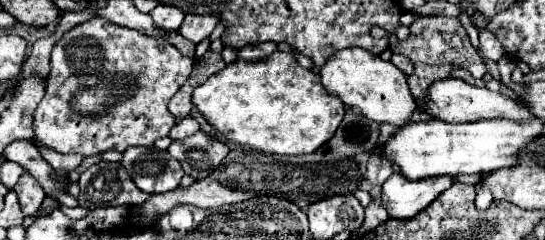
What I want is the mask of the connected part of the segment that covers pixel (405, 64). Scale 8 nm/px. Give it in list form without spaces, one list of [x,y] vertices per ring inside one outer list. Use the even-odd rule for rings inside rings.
[[[393,53],[391,63],[393,63],[395,67],[399,67],[405,75],[411,75],[411,73],[413,73],[413,63],[411,63],[411,59],[407,59],[407,57],[401,55],[401,53]]]

